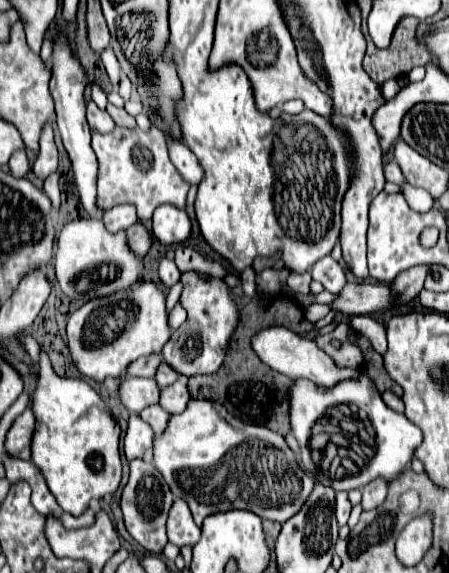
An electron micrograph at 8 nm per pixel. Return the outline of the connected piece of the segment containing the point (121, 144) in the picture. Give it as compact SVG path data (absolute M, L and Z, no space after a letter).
M116 126L110 134L94 134L92 150L98 156L98 208L110 210L118 204L134 204L138 218L150 224L154 210L160 204L172 204L178 208L186 206L186 194L190 184L180 176L168 156L164 132L150 128L148 132L130 130Z

